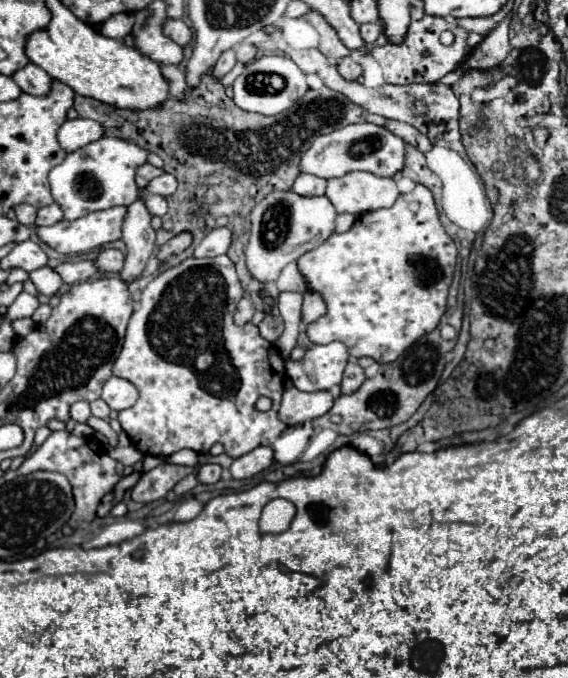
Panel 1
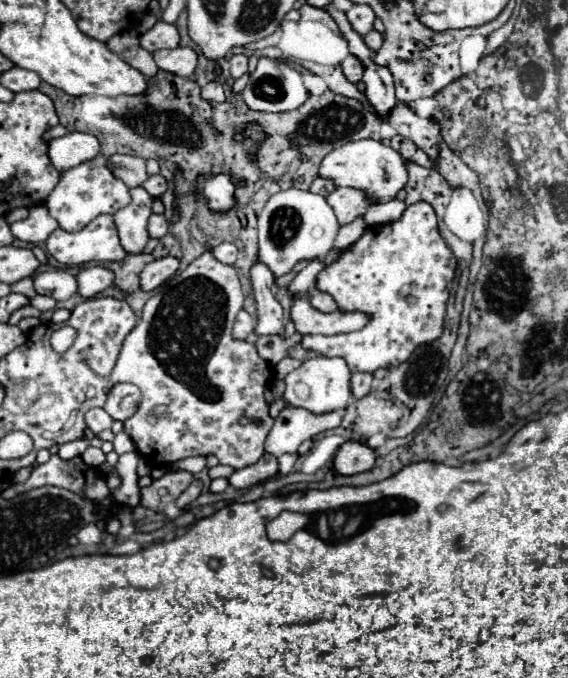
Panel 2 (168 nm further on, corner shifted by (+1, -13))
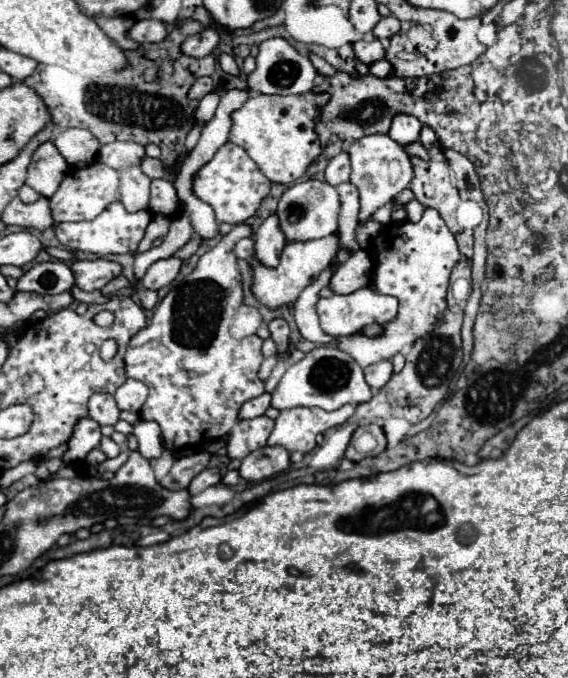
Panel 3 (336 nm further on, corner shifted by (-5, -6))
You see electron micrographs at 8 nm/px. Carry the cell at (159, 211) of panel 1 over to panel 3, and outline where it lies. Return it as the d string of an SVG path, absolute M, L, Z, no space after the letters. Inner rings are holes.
M154 214L148 228L146 228L146 236L140 244L140 252L148 250L152 246L152 240L154 238L164 238L168 234L168 226L170 226L170 218L164 216L164 214Z

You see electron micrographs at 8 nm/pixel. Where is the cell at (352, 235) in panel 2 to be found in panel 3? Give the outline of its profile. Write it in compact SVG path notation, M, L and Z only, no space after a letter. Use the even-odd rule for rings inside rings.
M388 134L364 136L362 140L356 140L350 146L348 154L352 164L350 182L360 190L358 218L360 218L360 224L366 224L366 220L370 220L380 206L384 206L394 196L398 196L398 192L408 188L408 184L412 182L412 162L410 162L410 156L404 152L404 148L398 142L394 142Z

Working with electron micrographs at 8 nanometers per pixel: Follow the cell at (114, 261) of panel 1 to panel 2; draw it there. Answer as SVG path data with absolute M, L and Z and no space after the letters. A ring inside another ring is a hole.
M92 265L82 269L76 275L78 281L78 293L82 299L92 299L98 293L102 293L104 289L114 285L114 273L110 269L104 269L100 265Z

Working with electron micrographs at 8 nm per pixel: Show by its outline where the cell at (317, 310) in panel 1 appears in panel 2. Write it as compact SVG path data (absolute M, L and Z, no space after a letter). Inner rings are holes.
M316 291L310 297L310 303L312 303L312 307L316 307L318 311L324 311L324 313L332 313L336 309L334 297L330 293L324 293L324 291Z

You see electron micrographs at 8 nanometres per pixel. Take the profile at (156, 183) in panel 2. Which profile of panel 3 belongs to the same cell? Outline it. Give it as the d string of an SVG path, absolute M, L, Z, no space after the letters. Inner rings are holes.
M144 158L142 164L140 164L142 172L148 176L148 178L164 178L164 168L162 168L162 162L160 160L154 160L154 158Z

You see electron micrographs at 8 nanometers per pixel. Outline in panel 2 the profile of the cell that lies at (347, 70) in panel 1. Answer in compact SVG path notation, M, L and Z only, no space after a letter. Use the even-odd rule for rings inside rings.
M348 55L348 57L342 61L342 71L344 71L344 75L348 77L348 81L358 83L358 81L362 79L362 75L364 75L364 65L362 65L362 61L360 61L358 57Z

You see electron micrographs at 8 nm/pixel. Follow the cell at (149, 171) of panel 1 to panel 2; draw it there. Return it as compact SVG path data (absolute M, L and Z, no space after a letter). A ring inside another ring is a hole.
M120 153L110 155L108 167L112 169L114 177L124 181L126 187L138 187L144 183L144 179L148 179L144 159L134 157L134 155L120 155Z

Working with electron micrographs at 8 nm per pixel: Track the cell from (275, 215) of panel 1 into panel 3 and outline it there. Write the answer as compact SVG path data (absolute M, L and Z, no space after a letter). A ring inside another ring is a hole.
M304 180L288 186L288 190L280 196L276 216L280 222L280 228L286 236L286 242L290 240L318 240L326 238L338 232L338 212L340 212L340 196L334 186L320 180Z

